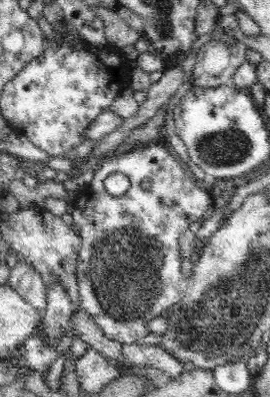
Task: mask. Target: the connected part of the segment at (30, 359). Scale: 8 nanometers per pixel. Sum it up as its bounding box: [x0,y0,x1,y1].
[19,334,61,378]

